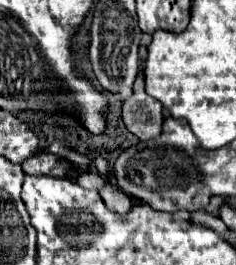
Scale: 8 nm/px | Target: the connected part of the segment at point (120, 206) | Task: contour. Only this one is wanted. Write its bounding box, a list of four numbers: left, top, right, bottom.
[100,188,130,216]

